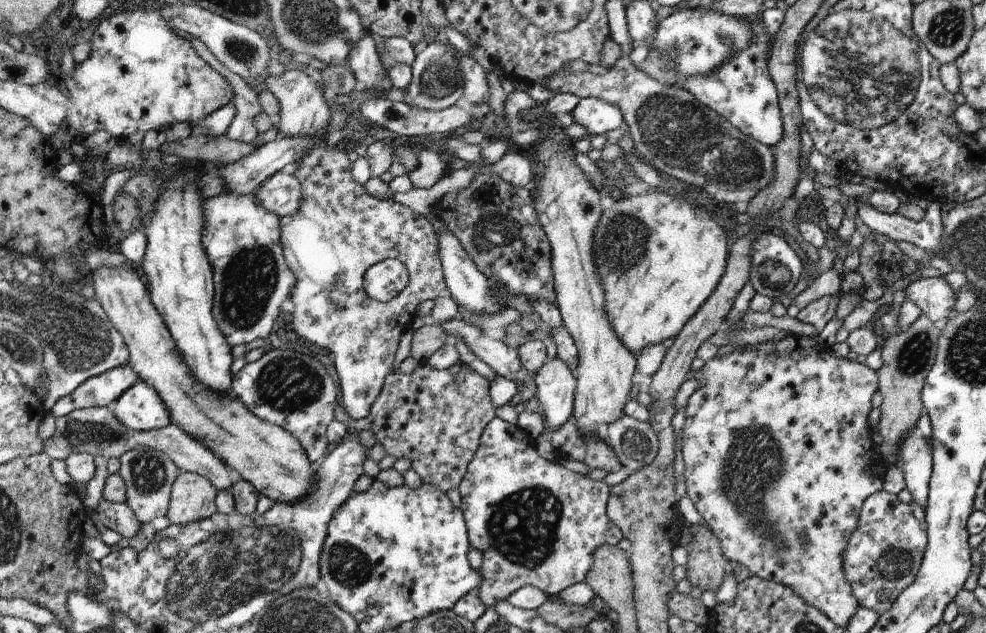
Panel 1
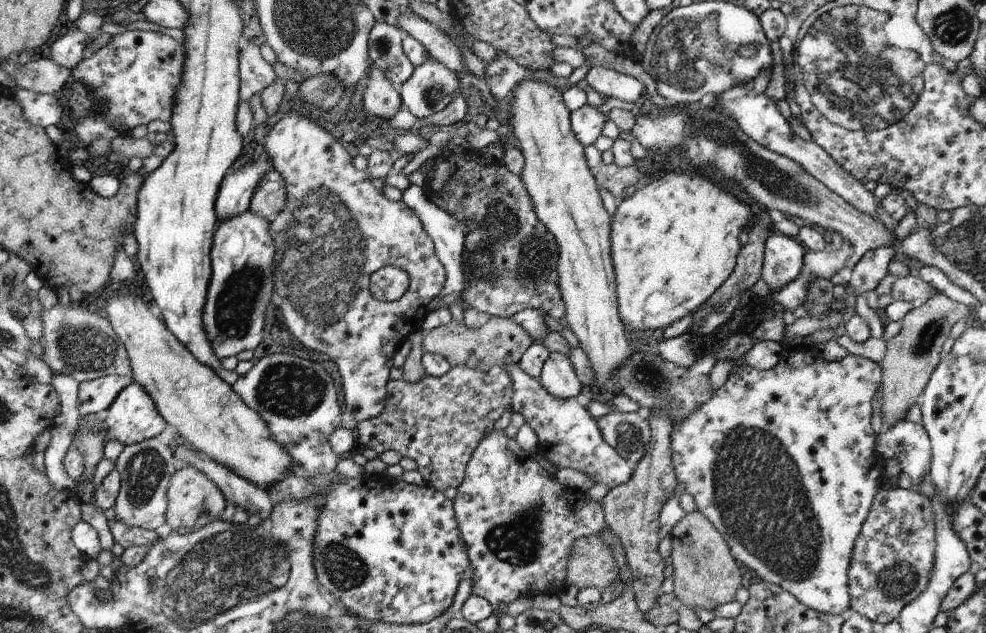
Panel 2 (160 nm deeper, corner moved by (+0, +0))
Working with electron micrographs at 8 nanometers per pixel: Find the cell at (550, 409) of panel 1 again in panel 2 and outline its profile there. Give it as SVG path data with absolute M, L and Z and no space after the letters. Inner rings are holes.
M551 352L547 361L543 364L540 384L555 397L565 399L566 397L576 397L580 394L582 386L578 380L573 361L568 360L568 355L560 352Z

